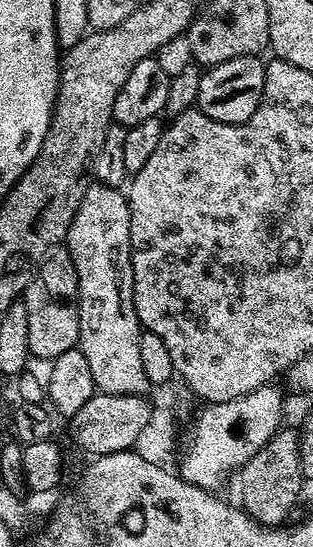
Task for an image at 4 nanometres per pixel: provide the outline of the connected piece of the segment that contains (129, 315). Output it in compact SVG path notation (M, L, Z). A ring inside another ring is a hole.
M89 185L78 204L78 212L74 212L66 245L80 281L78 349L90 364L97 391L147 395L150 384L146 372L142 372L142 359L138 353L142 327L132 295L130 208L125 191L115 186Z

